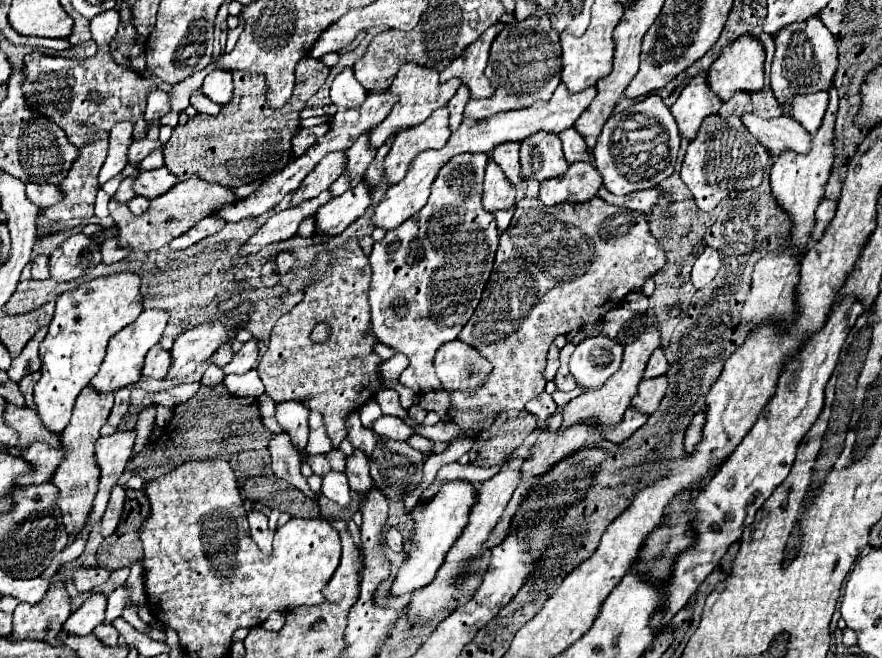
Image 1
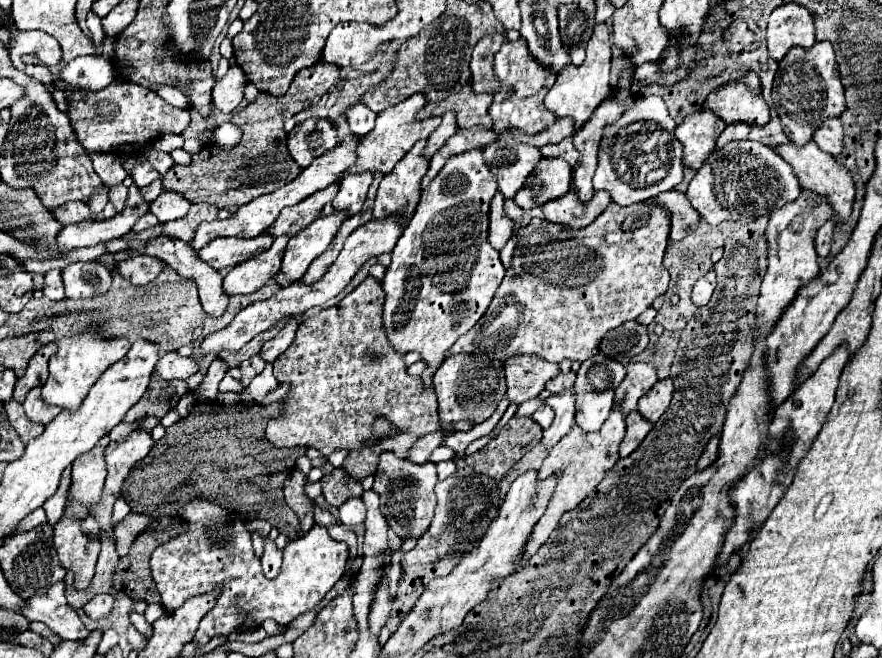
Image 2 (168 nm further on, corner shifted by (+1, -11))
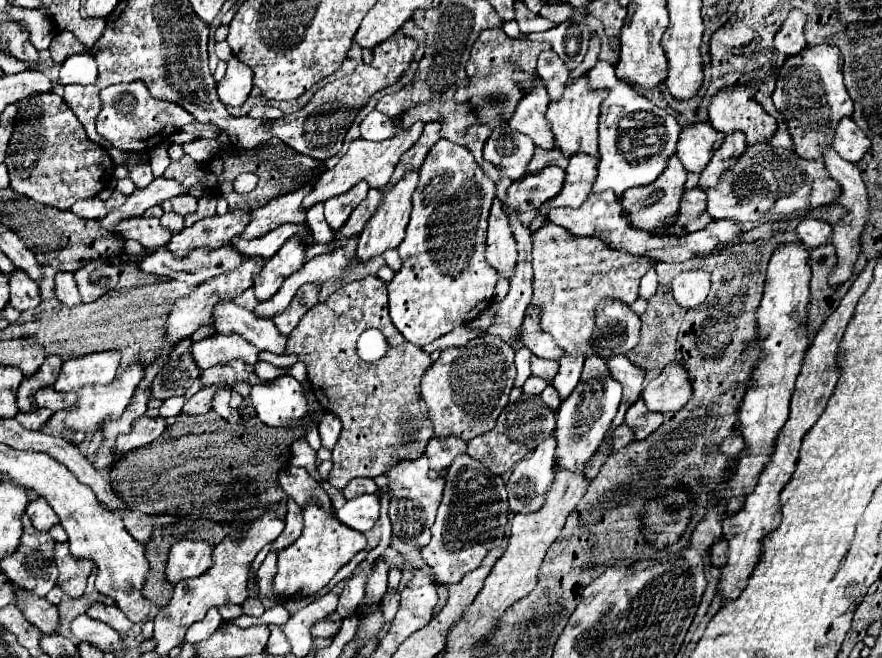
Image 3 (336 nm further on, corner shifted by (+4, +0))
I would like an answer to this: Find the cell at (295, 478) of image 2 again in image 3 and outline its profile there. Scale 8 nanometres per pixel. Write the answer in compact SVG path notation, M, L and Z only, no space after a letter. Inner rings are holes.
M288 499L288 513L286 513L286 529L284 533L272 543L274 553L286 549L288 545L292 545L302 533L302 509L294 499Z

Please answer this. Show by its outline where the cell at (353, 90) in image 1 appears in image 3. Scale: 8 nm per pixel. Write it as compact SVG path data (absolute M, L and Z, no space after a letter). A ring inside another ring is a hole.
M372 111L360 125L360 133L362 133L362 139L368 139L368 141L384 141L384 139L390 139L394 137L396 133L396 125L390 117L386 117L384 113L380 111Z

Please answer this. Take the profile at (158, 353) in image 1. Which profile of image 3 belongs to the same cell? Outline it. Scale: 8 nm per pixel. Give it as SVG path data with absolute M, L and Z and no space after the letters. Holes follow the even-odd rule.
M214 335L196 341L192 347L192 355L200 369L222 365L232 359L240 359L252 367L256 367L256 363L260 361L260 349L240 335Z

